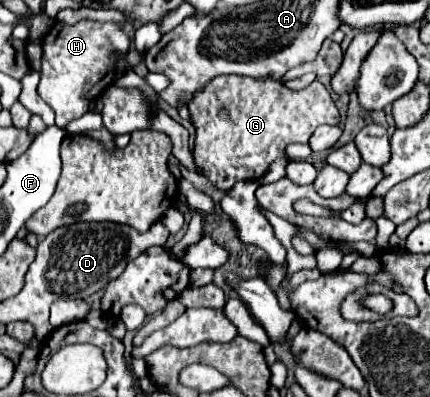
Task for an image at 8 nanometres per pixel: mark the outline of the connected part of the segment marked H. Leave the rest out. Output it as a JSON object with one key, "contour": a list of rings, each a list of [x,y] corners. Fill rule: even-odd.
{"contour":[[[80,20],[74,26],[56,22],[48,34],[44,36],[44,58],[42,58],[42,74],[38,84],[38,94],[42,100],[56,112],[56,124],[64,128],[70,120],[76,120],[88,112],[88,102],[98,98],[108,86],[112,86],[112,72],[114,72],[114,58],[112,52],[128,52],[130,38],[120,30],[114,22],[94,22],[94,20]]]}

